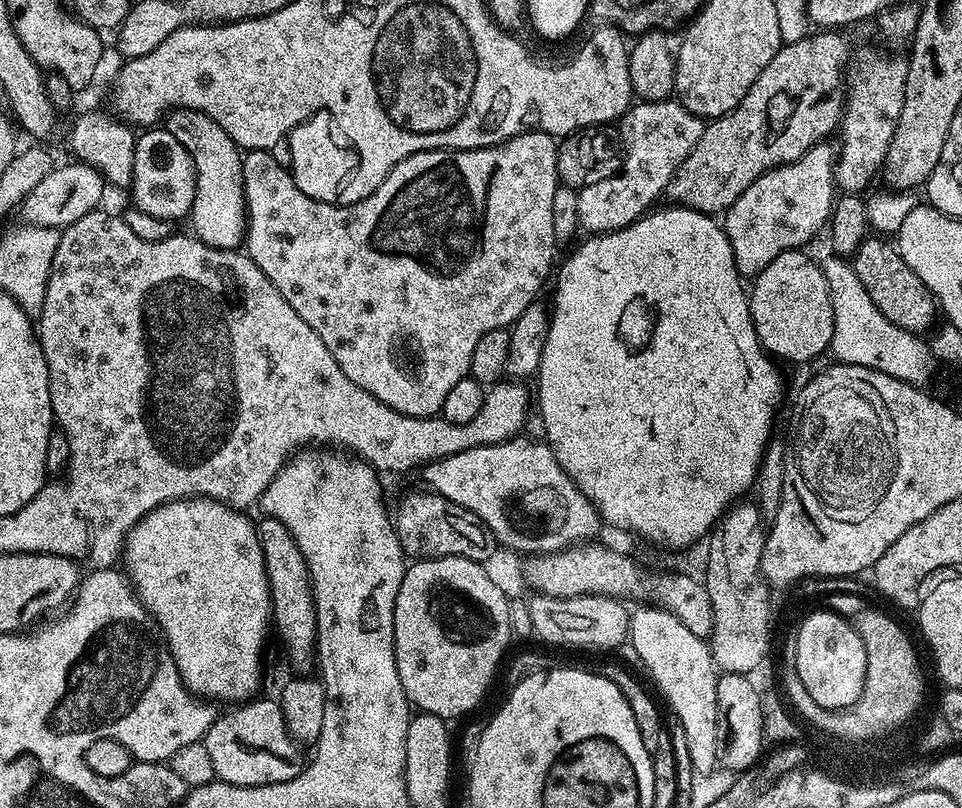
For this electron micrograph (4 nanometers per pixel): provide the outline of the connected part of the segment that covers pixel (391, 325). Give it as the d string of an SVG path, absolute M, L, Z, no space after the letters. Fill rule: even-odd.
M525 130L509 140L502 141L489 148L466 148L463 150L441 150L439 152L419 152L407 156L366 198L357 204L328 203L307 197L295 185L295 178L285 165L280 165L268 150L248 150L242 156L242 182L244 183L244 206L246 209L246 251L248 257L274 282L278 294L298 310L302 322L308 323L326 342L326 350L334 354L334 362L354 382L354 386L362 386L378 402L390 406L407 416L437 415L446 402L446 394L452 387L470 373L470 358L474 358L474 346L482 339L482 334L490 334L490 330L508 328L532 301L540 296L540 287L549 283L554 270L556 256L556 149L557 137L548 132Z

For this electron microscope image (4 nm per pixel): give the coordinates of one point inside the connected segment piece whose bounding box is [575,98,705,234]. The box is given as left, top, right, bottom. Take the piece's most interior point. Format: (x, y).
(656, 136)

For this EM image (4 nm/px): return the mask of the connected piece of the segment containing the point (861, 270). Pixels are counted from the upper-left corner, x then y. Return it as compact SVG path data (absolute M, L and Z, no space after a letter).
M872 234L857 246L855 254L850 257L854 274L858 278L858 282L862 282L866 294L870 294L874 306L878 306L878 310L882 310L882 314L886 318L890 318L890 322L894 322L894 326L907 332L924 334L926 331L925 333L927 333L937 323L936 297L924 285L922 278L918 278L918 274L914 274L914 270L910 270L910 266L906 266L899 247L895 243L887 244L884 240L887 239Z

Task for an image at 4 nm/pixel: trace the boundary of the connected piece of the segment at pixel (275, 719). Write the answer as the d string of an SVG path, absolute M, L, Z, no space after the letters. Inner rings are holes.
M253 698L241 703L233 712L217 715L203 743L214 761L216 780L243 788L286 782L300 773L306 763L301 745L292 737L284 715L275 699Z

